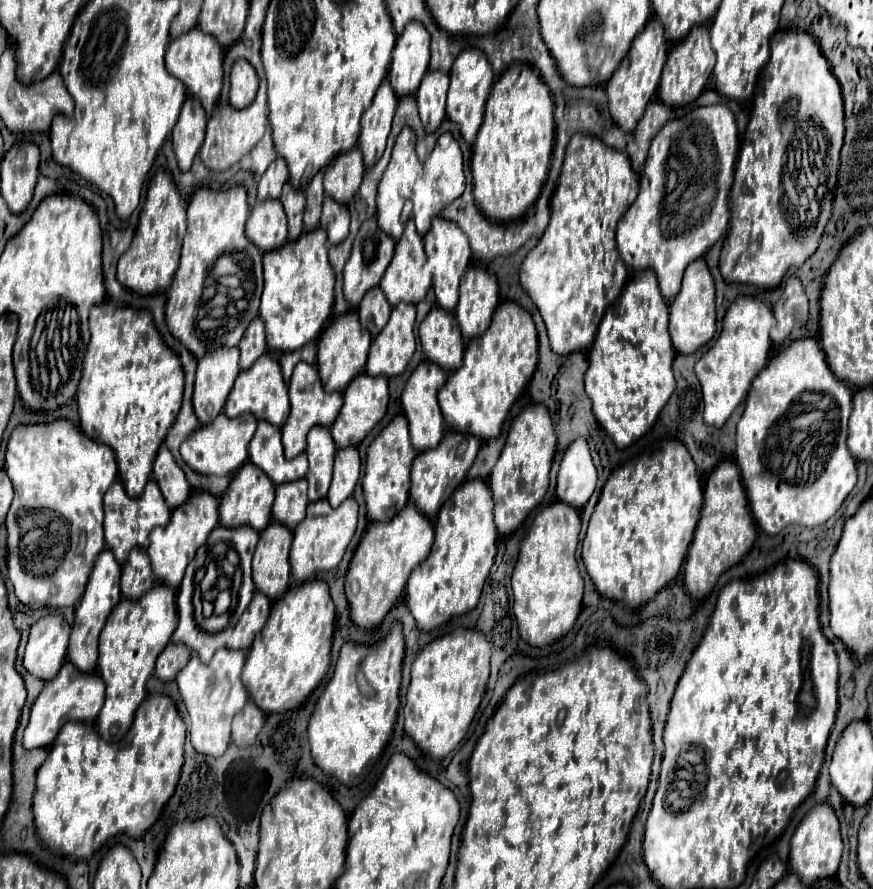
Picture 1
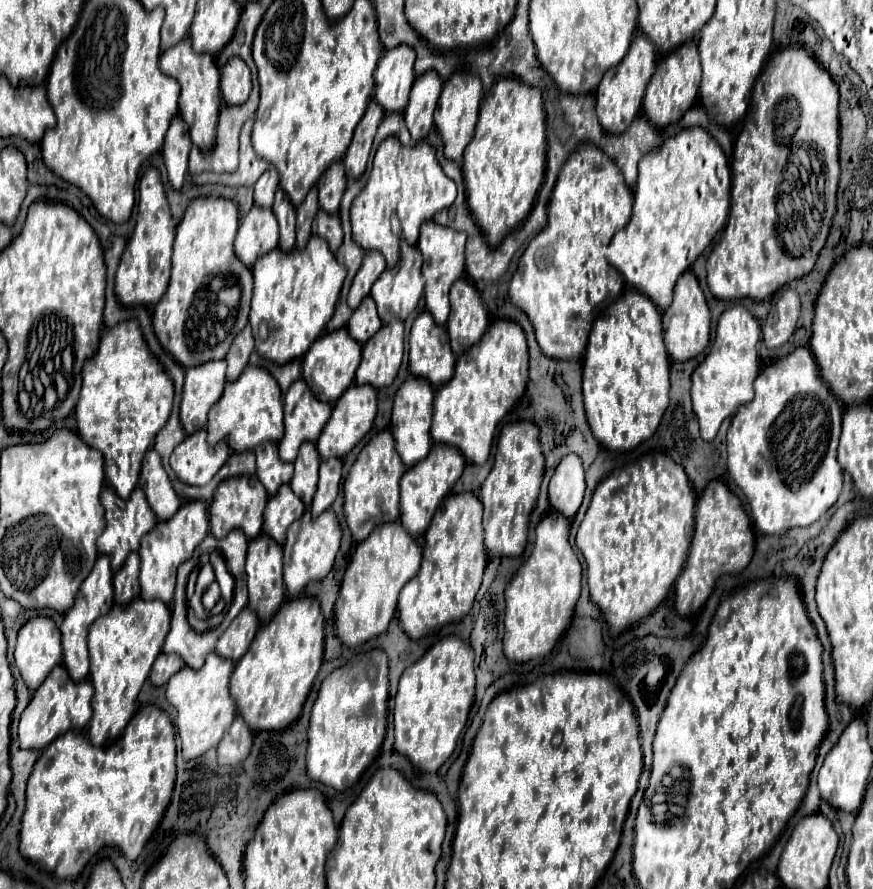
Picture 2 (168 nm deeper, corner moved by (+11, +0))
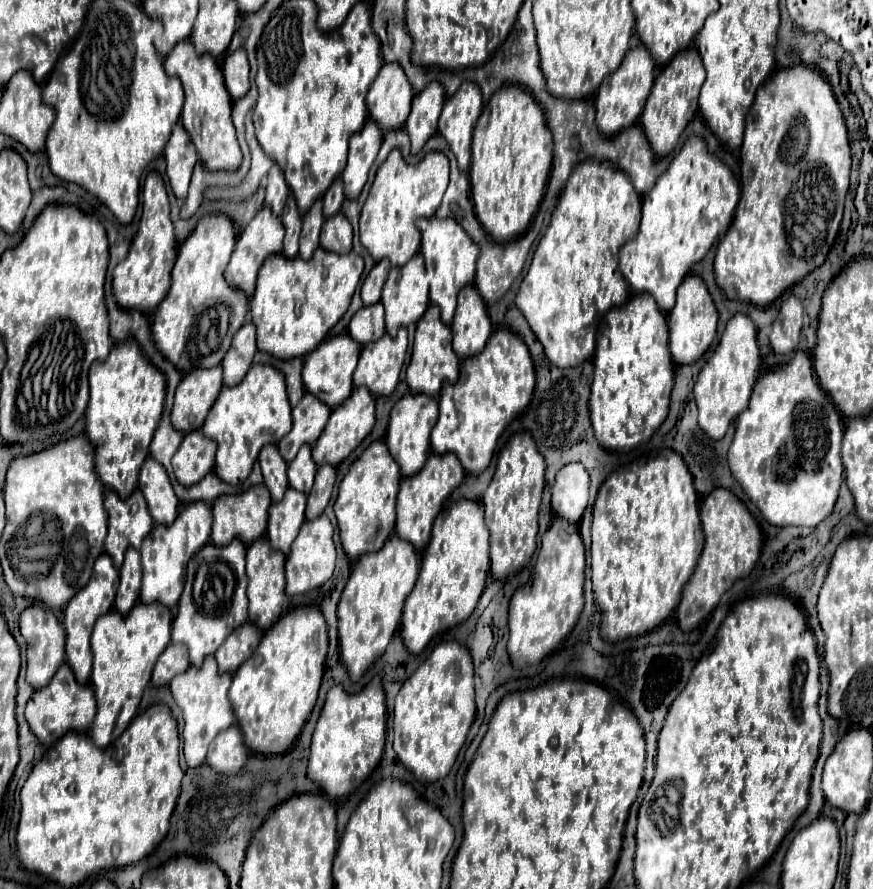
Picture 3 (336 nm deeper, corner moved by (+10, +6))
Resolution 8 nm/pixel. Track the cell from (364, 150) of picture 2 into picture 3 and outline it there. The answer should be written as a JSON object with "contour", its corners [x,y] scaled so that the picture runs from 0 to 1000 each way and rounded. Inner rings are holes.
{"contour":[[[423,134],[418,138],[418,143],[402,154],[400,179],[397,179],[397,186],[393,192],[395,219],[400,224],[407,224],[414,217],[414,213],[420,204],[420,197],[423,197],[423,190],[434,172],[436,154],[439,154],[439,150],[432,143],[432,138],[427,138],[427,134]]]}

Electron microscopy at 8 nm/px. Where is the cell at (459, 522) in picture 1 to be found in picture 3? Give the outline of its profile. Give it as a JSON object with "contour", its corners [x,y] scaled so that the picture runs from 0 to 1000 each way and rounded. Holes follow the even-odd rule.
{"contour":[[[526,561],[512,566],[496,588],[494,609],[482,629],[475,663],[464,674],[459,717],[468,735],[478,737],[505,710],[530,701],[544,685],[560,647],[560,600],[551,566]]]}

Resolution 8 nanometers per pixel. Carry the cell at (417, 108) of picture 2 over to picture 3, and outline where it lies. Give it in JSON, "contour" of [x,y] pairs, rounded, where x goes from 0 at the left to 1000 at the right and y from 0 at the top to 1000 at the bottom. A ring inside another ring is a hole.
{"contour":[[[503,91],[489,93],[485,102],[480,102],[473,111],[471,127],[464,138],[464,147],[471,156],[471,172],[478,172],[487,159],[501,147],[501,134],[510,114],[510,102]]]}

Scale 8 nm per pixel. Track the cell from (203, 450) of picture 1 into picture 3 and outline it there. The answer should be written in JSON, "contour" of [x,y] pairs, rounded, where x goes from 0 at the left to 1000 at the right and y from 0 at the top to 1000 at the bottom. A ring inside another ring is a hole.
{"contour":[[[219,485],[212,489],[203,510],[198,512],[198,530],[207,546],[216,548],[230,541],[246,523],[249,498],[237,494],[230,485]]]}

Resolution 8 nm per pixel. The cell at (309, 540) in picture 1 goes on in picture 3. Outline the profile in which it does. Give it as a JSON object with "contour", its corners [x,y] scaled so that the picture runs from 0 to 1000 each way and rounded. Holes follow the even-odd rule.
{"contour":[[[365,579],[359,586],[349,586],[345,591],[345,597],[340,602],[340,606],[336,609],[336,615],[329,624],[329,633],[326,633],[326,649],[329,649],[329,658],[326,658],[326,667],[329,669],[340,669],[340,667],[349,667],[356,665],[361,660],[368,660],[384,640],[384,611],[381,611],[381,591],[375,584],[375,579]]]}

